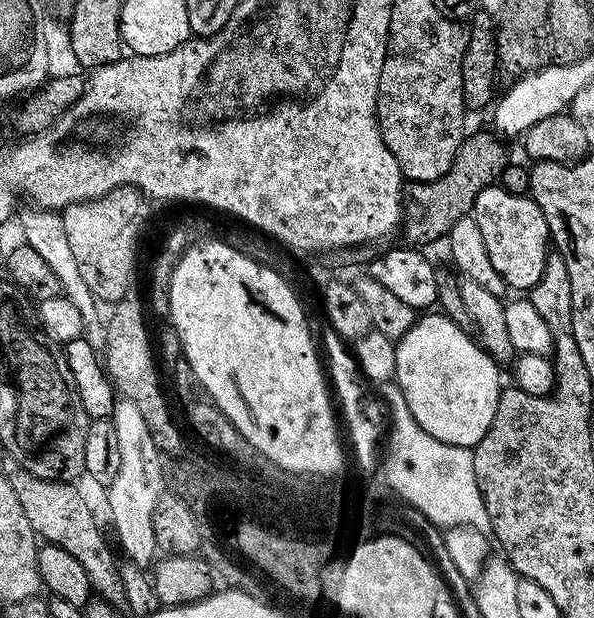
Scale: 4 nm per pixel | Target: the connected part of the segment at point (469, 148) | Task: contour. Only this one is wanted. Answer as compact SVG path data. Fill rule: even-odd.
M470 132L462 141L447 175L434 181L419 181L408 186L403 197L403 213L407 218L403 233L405 229L405 237L409 240L406 242L425 247L428 241L448 238L451 227L455 227L459 219L472 214L479 191L500 178L507 164L505 149L500 145L502 142L492 132L489 133Z

